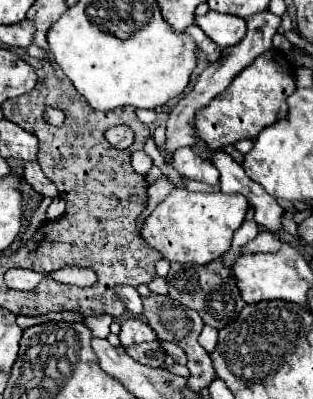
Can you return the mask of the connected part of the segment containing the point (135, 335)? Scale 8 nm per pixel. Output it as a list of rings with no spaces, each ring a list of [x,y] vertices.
[[[126,319],[122,323],[122,331],[120,331],[120,341],[122,347],[128,347],[132,343],[144,343],[144,341],[154,341],[156,333],[148,327],[148,323],[144,323],[142,319]]]

